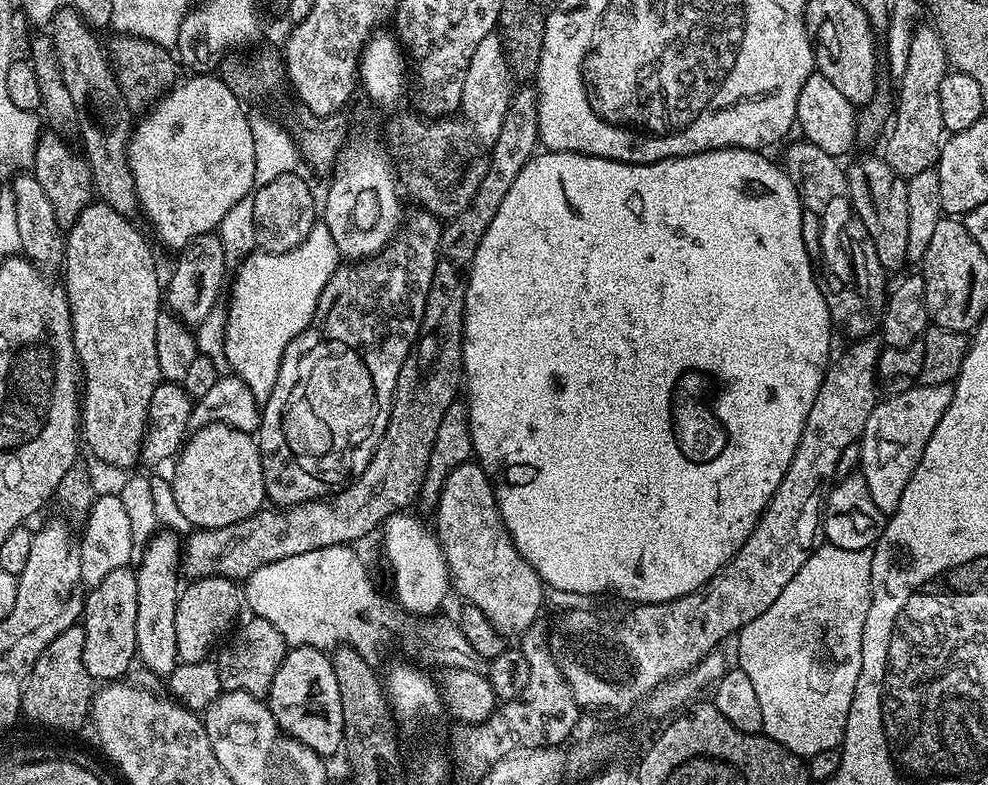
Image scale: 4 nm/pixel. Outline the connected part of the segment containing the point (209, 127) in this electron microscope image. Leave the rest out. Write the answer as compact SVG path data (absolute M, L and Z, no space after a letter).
M192 74L189 80L181 79L172 85L172 89L165 96L161 96L155 106L149 107L135 121L132 129L132 136L128 140L128 165L134 178L136 187L136 199L139 207L142 209L142 216L152 223L152 228L156 231L156 236L168 248L179 250L187 246L194 238L198 238L207 232L216 232L219 224L226 217L226 212L230 210L236 202L253 191L254 188L254 141L248 122L249 113L244 113L245 105L242 103L239 95L224 80L212 76L216 74Z

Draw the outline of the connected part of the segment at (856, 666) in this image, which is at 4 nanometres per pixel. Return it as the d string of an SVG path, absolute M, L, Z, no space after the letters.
M825 543L823 546L817 547L802 566L802 570L798 570L798 574L794 574L794 578L790 578L786 590L782 590L782 594L778 594L778 598L774 598L774 606L770 606L770 610L766 610L762 614L758 614L758 618L754 618L747 626L740 629L735 637L735 663L744 671L746 678L750 678L750 683L758 694L758 703L760 709L762 709L763 735L769 736L774 742L778 742L782 746L786 746L786 750L790 750L795 756L807 758L814 754L822 754L822 750L839 749L844 742L846 718L850 714L854 686L858 686L858 674L862 670L862 628L866 622L866 614L870 610L871 601L871 551L842 550L841 548L835 548L830 543Z

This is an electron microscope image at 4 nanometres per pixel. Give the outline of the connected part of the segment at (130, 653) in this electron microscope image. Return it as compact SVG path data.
M131 567L114 570L98 586L87 589L82 627L82 662L86 662L86 674L94 682L116 682L127 677L124 675L131 670L132 660L134 664L137 659L138 638L138 582Z

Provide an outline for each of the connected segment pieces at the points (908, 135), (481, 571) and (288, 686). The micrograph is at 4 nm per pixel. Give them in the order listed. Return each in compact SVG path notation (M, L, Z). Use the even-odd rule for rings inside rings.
M920 26L913 31L908 52L905 74L898 79L900 93L896 96L897 104L894 104L894 115L890 120L888 141L882 151L882 159L905 178L929 171L939 161L940 146L946 136L940 87L942 78L950 71L946 50L932 26Z
M465 462L449 470L434 515L434 535L444 552L451 591L457 592L461 601L478 606L478 610L482 610L482 614L486 614L486 618L490 618L490 622L494 622L496 629L505 637L523 634L529 626L537 623L541 619L540 607L544 604L546 585L534 566L530 566L530 562L526 562L526 558L518 554L514 542L508 537L506 526L496 508L496 491L492 488L488 475L480 469L479 463Z
M309 645L289 647L274 674L274 682L270 682L266 703L284 735L292 736L325 758L341 751L344 743L342 697L338 694L332 657L327 651Z

